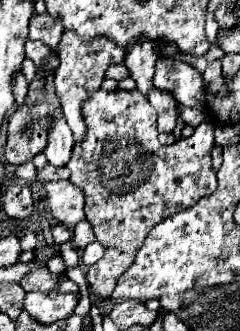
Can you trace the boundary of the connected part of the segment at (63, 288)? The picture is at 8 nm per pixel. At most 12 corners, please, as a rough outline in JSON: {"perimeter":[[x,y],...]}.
{"perimeter":[[59,274],[59,286],[51,292],[73,292],[79,288],[75,282],[67,278],[67,274]]}

